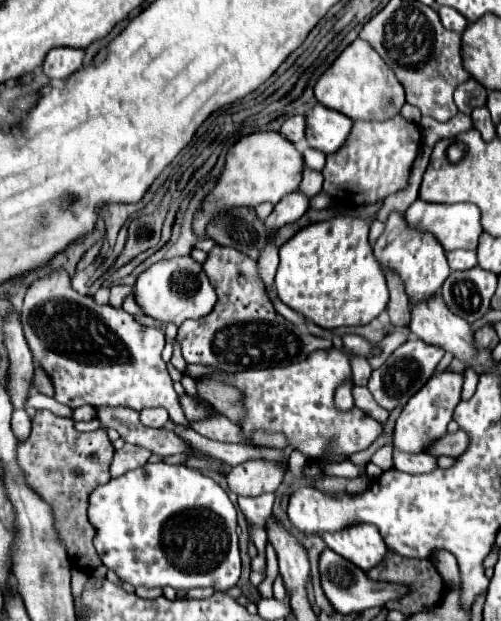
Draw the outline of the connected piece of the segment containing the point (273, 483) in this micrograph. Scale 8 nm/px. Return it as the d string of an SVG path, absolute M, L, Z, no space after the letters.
M249 459L227 471L227 483L235 495L257 497L263 493L273 493L281 485L283 475L285 473L271 461Z

